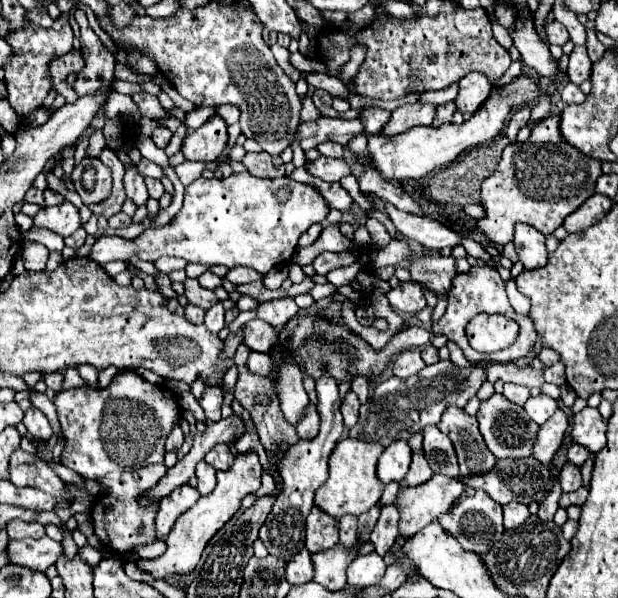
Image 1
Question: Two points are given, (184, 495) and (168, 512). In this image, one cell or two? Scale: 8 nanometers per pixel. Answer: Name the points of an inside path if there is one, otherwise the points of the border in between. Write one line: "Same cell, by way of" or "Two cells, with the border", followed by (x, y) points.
Same cell, by way of (178, 505)

